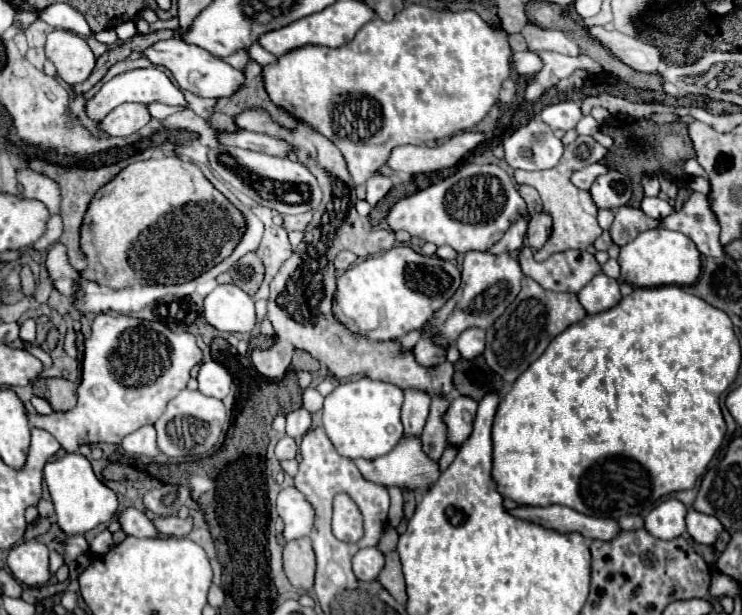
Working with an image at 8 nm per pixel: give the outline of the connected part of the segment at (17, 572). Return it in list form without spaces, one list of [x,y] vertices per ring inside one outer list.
[[[36,540],[10,548],[6,564],[12,576],[26,586],[44,586],[52,576],[48,568],[48,548]]]

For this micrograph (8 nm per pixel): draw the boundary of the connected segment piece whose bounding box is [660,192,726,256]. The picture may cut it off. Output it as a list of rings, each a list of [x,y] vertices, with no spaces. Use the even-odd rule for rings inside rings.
[[[692,192],[682,208],[672,210],[672,214],[664,218],[660,226],[686,234],[704,256],[726,256],[719,240],[720,226],[710,210],[706,194]]]

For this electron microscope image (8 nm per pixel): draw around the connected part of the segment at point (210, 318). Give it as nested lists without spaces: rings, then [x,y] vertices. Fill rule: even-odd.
[[[222,284],[204,298],[204,318],[220,332],[250,332],[256,326],[252,298],[234,284]]]

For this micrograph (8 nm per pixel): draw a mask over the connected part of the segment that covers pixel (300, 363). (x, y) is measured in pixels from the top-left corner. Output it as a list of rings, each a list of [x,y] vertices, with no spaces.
[[[296,350],[294,358],[292,358],[292,370],[306,370],[306,372],[318,372],[320,364],[316,358],[312,358],[308,352],[304,350]]]

